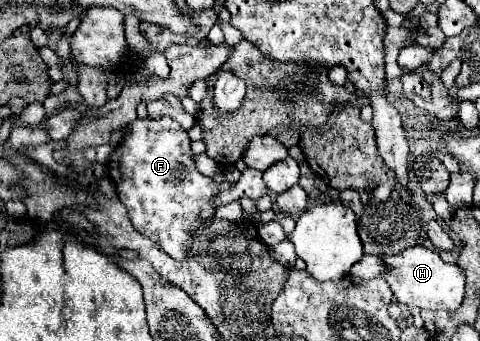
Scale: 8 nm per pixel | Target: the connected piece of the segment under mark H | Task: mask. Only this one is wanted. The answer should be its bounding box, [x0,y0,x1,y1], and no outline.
[382,245,464,311]

